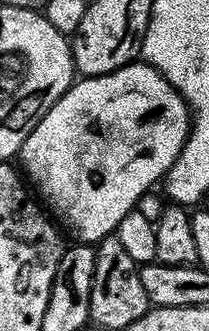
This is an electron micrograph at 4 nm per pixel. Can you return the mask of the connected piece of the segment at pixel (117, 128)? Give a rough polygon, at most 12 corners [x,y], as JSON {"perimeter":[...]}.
{"perimeter":[[137,60],[72,87],[18,162],[97,244],[178,160],[184,97]]}

